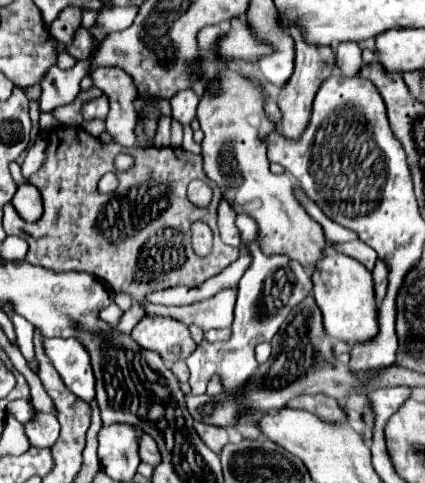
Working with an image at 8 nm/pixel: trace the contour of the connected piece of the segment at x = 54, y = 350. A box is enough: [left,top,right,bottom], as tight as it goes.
[45,339,95,403]

